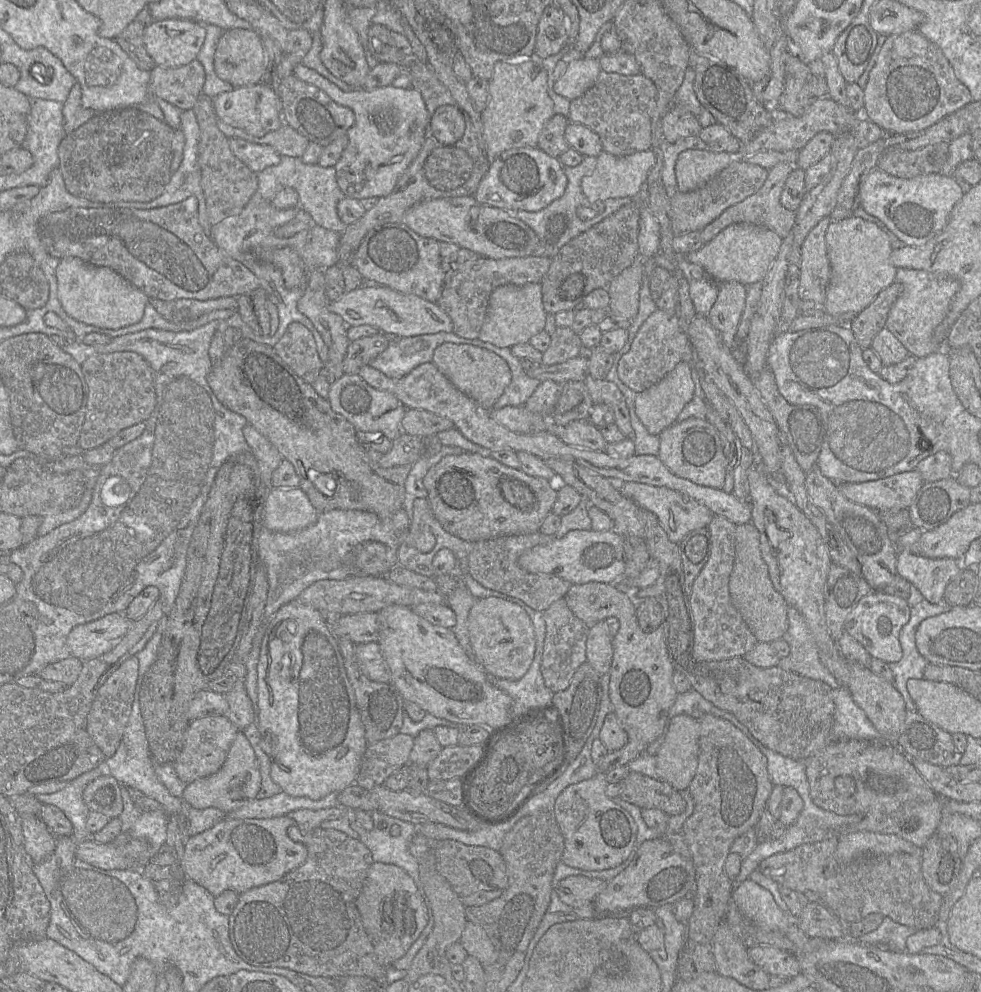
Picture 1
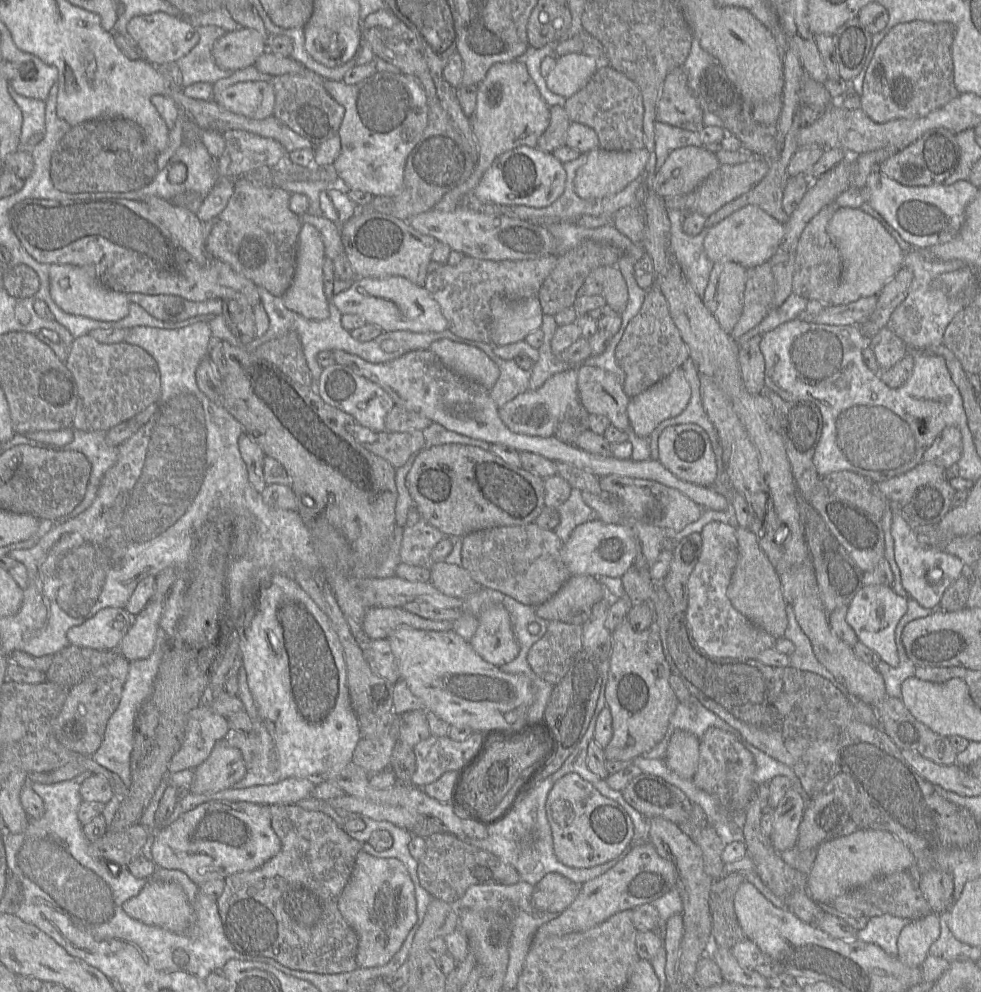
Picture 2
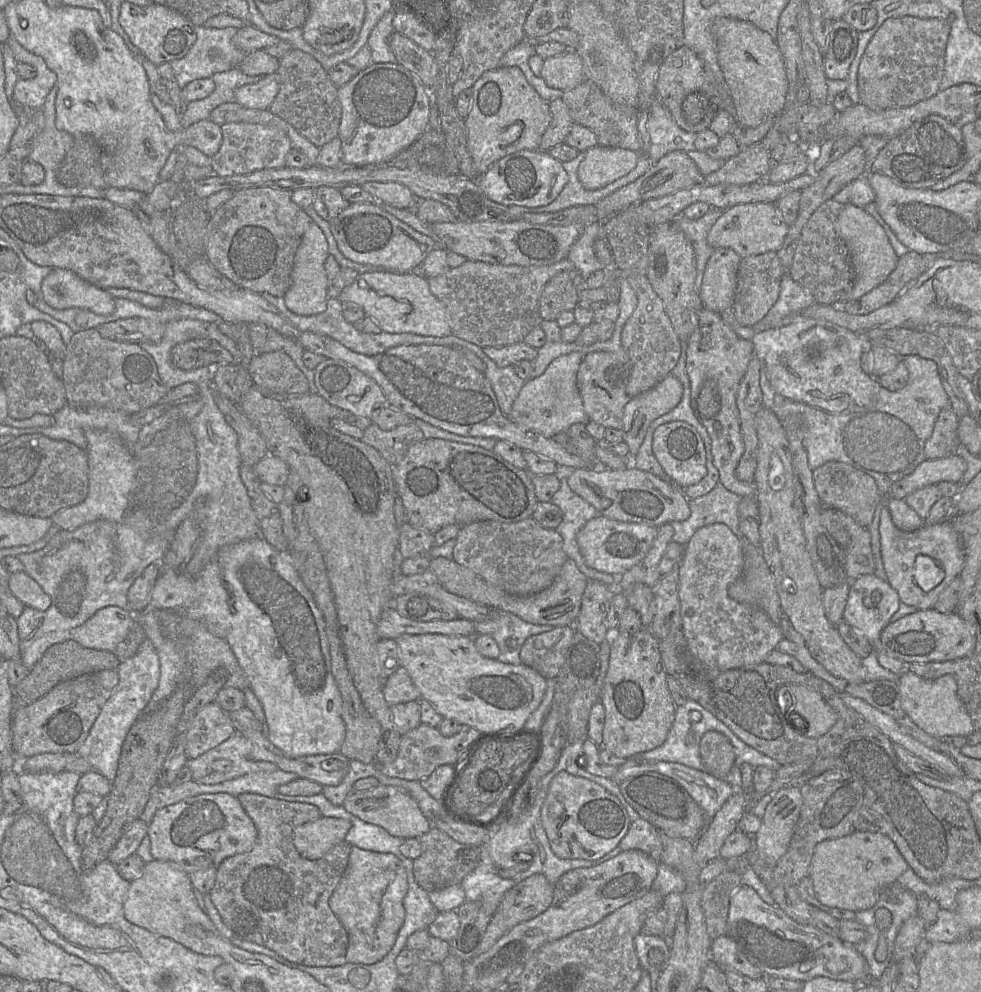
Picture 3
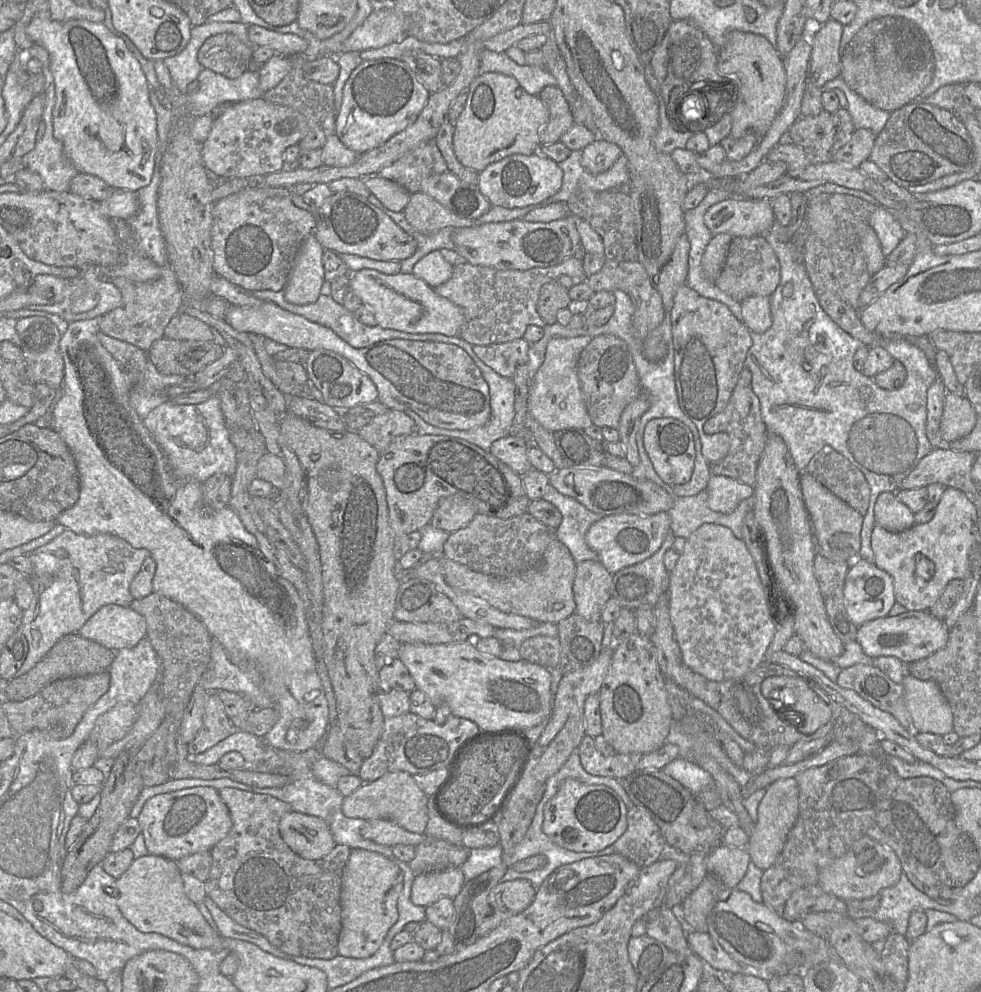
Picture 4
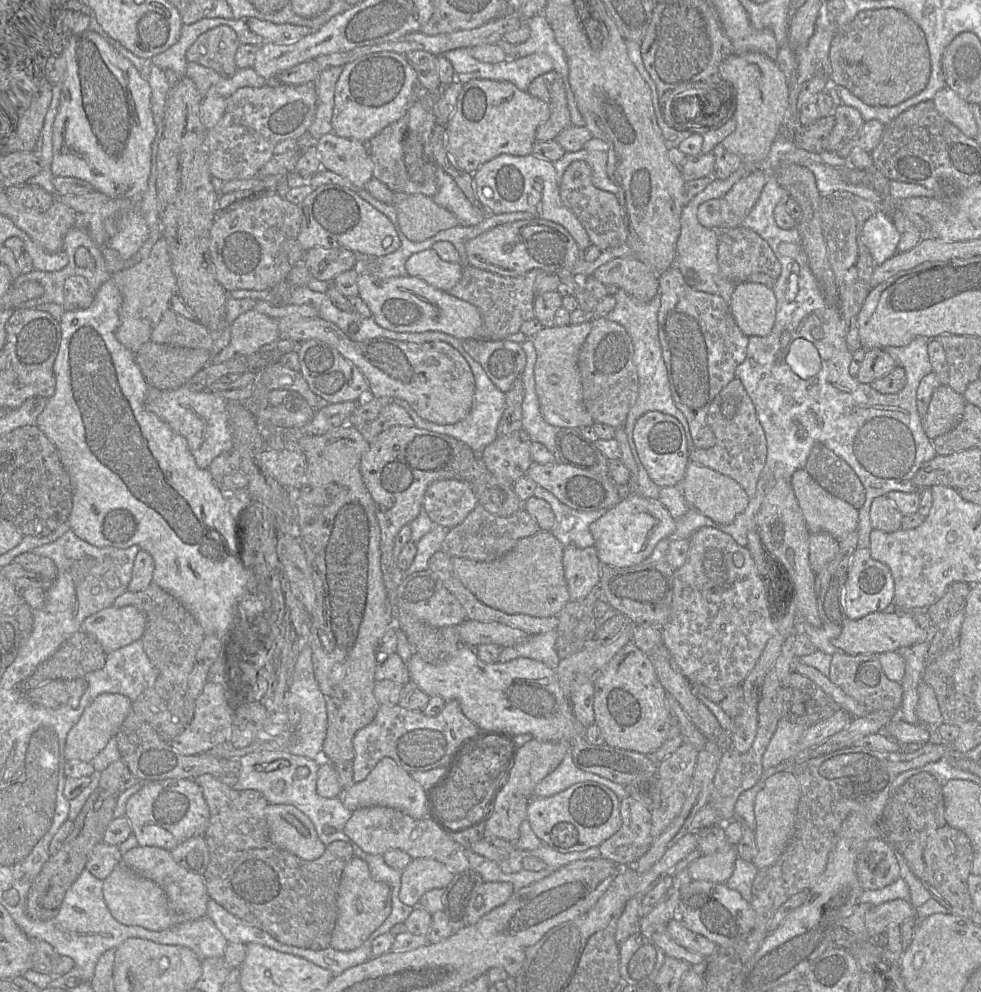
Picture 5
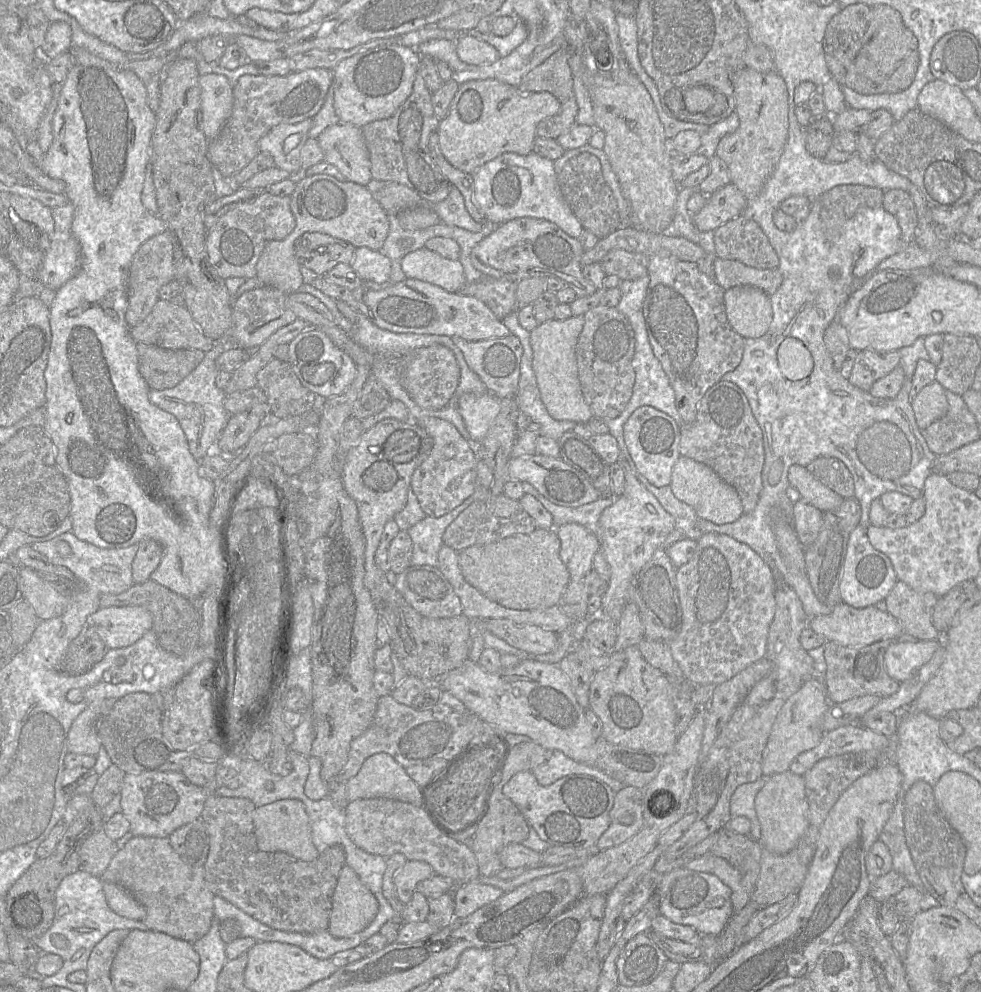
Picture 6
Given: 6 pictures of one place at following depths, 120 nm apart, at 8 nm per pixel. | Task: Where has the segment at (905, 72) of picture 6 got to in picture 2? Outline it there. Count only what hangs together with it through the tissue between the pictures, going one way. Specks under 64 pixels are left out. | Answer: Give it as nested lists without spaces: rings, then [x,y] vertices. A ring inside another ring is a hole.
[[[913,20],[892,27],[875,48],[866,68],[861,110],[874,122],[916,119],[942,108],[960,93],[953,80],[951,46],[955,28],[948,22]]]

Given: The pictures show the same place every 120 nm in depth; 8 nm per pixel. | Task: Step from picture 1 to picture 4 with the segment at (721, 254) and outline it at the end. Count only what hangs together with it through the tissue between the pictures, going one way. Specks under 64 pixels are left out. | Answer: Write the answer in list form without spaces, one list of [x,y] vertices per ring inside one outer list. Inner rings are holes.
[[[727,198],[712,205],[704,215],[704,224],[714,235],[728,233],[732,237],[762,236],[775,222],[771,200],[754,200],[749,198]]]

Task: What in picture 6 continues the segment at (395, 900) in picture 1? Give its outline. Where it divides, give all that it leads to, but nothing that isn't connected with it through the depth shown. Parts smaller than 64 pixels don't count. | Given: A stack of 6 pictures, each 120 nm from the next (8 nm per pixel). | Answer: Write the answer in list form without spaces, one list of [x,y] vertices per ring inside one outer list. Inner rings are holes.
[[[344,865],[332,897],[328,931],[336,938],[348,938],[364,930],[377,916],[379,903],[356,872]]]

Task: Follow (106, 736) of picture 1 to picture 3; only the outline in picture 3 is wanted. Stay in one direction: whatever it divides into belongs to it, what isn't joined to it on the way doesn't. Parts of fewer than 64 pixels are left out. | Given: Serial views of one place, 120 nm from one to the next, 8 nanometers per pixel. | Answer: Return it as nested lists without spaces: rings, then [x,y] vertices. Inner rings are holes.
[[[116,669],[62,681],[41,698],[14,710],[13,749],[19,757],[43,753],[77,753],[119,681]]]

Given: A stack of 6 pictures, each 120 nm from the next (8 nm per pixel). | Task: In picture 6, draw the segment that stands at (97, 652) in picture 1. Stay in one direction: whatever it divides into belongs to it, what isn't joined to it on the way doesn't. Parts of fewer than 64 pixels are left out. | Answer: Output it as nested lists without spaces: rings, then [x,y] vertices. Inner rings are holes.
[[[142,606],[100,607],[88,616],[87,625],[96,630],[107,649],[124,648],[137,642],[148,630],[152,629],[153,617],[151,612]]]

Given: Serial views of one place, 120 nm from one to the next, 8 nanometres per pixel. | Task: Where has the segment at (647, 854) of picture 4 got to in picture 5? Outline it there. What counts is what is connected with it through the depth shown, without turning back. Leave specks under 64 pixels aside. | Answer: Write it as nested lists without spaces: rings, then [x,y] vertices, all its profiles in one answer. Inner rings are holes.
[[[627,796],[620,800],[621,827],[598,848],[601,858],[619,867],[633,866],[650,848],[650,810],[638,800]]]

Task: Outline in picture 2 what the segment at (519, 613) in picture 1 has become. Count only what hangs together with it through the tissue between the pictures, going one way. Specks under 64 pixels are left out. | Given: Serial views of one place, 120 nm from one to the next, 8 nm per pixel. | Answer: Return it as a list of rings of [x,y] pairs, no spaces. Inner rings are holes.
[[[501,604],[487,606],[477,619],[478,627],[470,640],[474,651],[496,667],[514,660],[519,654],[520,647],[506,608]]]

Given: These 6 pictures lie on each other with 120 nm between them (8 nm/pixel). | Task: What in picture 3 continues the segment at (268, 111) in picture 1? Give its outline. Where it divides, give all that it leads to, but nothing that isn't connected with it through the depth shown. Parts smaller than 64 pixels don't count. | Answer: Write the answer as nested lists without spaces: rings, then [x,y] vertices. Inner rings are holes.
[[[277,73],[263,77],[259,82],[236,89],[235,102],[251,109],[269,109],[279,91]]]

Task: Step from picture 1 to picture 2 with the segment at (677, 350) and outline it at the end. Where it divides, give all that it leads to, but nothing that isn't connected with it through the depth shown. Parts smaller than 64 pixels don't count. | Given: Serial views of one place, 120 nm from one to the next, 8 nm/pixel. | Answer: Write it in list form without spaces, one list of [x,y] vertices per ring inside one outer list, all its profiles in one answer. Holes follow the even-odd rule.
[[[655,281],[653,286],[645,292],[641,309],[628,323],[616,347],[615,356],[617,364],[625,373],[623,391],[629,398],[641,394],[677,368],[681,368],[683,363],[690,357],[687,346],[682,340],[680,332],[669,314],[667,301],[659,288],[655,286]]]

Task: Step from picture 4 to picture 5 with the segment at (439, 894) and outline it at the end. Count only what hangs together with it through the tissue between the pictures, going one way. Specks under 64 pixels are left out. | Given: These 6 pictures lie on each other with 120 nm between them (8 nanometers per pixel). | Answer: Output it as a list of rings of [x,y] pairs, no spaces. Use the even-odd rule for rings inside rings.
[[[412,859],[402,870],[400,900],[408,906],[415,907],[425,892],[436,888],[445,889],[454,876],[455,874],[437,860]]]

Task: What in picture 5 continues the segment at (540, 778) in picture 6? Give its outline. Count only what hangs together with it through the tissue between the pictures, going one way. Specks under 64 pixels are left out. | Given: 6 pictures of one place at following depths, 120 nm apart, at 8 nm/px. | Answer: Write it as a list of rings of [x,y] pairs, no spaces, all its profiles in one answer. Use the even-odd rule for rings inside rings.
[[[571,750],[565,755],[558,767],[536,785],[534,796],[553,796],[574,784],[587,781],[597,782],[608,787],[619,800],[629,796],[626,787],[621,784],[578,768],[573,762]]]

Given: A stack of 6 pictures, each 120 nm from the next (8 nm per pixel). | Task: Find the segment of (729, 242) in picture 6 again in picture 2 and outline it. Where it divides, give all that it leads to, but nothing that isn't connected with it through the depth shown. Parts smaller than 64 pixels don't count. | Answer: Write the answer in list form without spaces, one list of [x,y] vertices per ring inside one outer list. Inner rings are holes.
[[[770,262],[746,269],[744,302],[741,316],[731,334],[735,341],[757,326],[772,309],[774,277]]]

